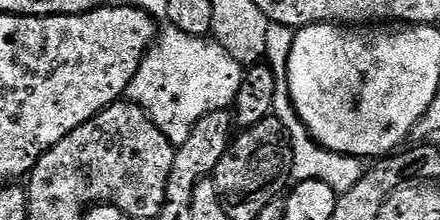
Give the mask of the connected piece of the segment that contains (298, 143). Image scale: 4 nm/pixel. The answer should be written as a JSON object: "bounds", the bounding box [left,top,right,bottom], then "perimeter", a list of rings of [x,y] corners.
{"bounds":[265,30,365,194],"perimeter":[[[271,30],[267,35],[265,63],[274,70],[273,82],[277,82],[277,90],[273,93],[271,111],[279,119],[281,126],[285,126],[287,139],[291,142],[291,180],[295,182],[300,180],[325,182],[325,186],[329,186],[338,194],[352,188],[363,177],[365,164],[360,157],[346,156],[344,152],[331,152],[328,148],[322,148],[301,122],[301,118],[291,101],[287,82],[289,54],[293,50],[294,41],[295,32],[291,30]]]}

